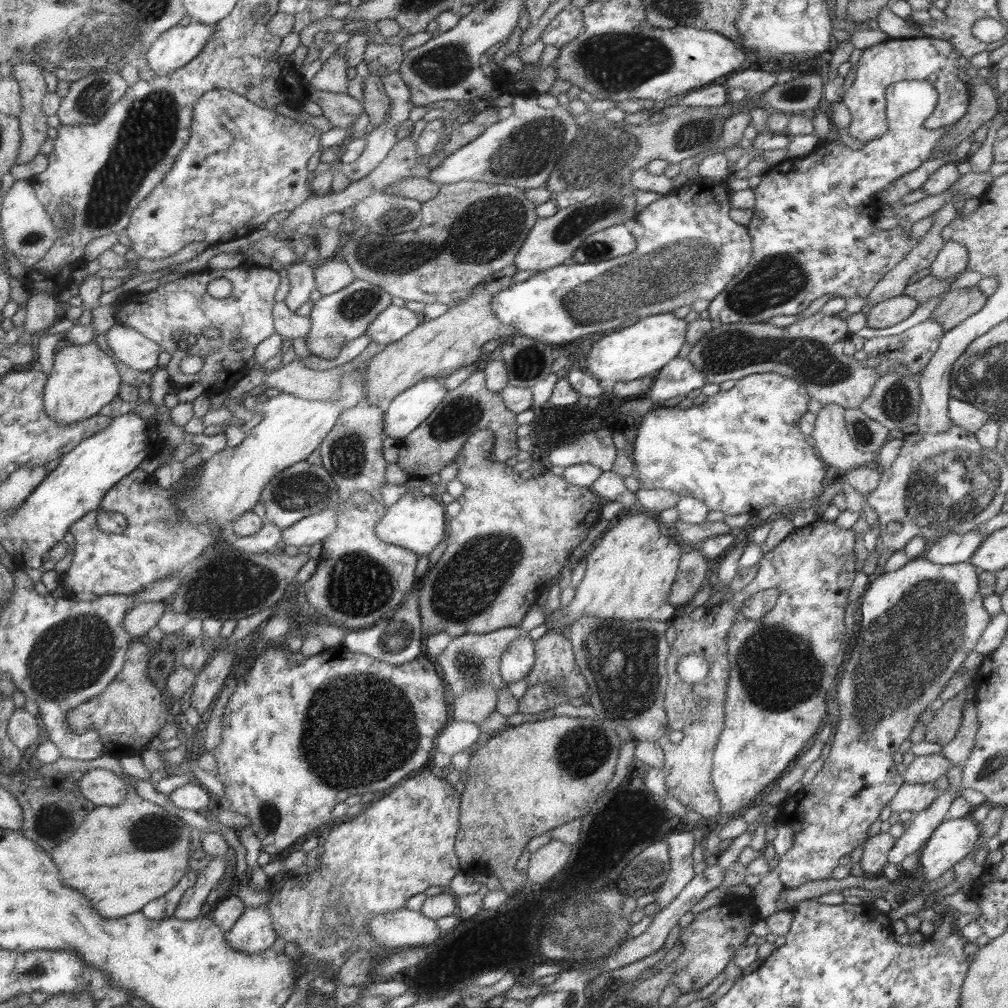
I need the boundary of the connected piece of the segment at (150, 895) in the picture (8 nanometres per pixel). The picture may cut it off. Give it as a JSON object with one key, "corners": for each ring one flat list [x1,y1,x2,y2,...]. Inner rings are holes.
{"corners":[[129,790,119,806,96,806,89,811,71,838,51,850,51,858,59,870,61,882,89,898,89,904,93,898,93,908,97,914,107,919,121,918,141,911,150,901,164,896,185,875,189,869,190,829,183,819,164,809,161,804,153,804]]}

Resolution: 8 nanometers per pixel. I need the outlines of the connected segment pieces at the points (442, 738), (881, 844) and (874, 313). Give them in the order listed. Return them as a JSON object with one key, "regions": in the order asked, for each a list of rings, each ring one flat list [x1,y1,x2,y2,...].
{"regions":[[[451,719,439,731,435,740,435,751,452,757,463,749,469,748,479,735,479,727,475,723]],[[879,833,863,842,863,852,859,859,859,866,866,875,879,872,887,863,887,856,894,845,894,838,888,833]],[[898,295,870,306,866,313,866,326,869,328,887,328,905,320,918,307,911,297]]]}

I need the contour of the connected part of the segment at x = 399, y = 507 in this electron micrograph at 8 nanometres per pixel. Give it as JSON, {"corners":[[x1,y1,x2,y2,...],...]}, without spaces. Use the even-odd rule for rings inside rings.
{"corners":[[409,487,394,504,386,508,381,519,375,524,375,534,379,540,413,551,418,557,429,556,443,539,444,514,443,506,429,495,423,495,420,487]]}

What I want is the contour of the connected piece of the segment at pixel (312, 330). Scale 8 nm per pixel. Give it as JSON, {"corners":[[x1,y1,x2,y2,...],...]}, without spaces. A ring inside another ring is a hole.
{"corners":[[357,279,334,294,316,295,308,314,309,332,304,336,306,349,319,358,333,360,349,340,365,333,367,325,391,304,391,298,377,286]]}

